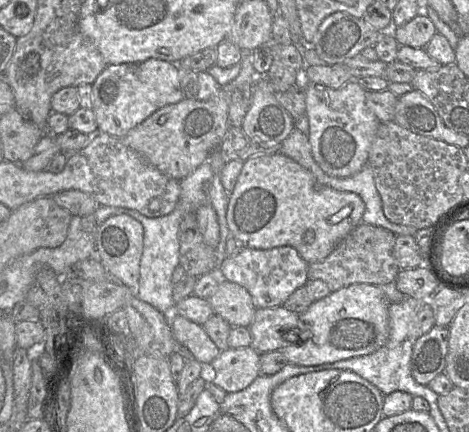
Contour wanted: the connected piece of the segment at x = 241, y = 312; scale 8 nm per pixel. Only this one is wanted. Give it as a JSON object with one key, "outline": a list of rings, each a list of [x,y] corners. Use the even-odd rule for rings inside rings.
{"outline":[[[226,279],[220,280],[216,292],[208,299],[208,301],[211,304],[214,314],[221,316],[232,327],[249,327],[254,318],[255,311],[257,310],[250,293],[243,286]]]}

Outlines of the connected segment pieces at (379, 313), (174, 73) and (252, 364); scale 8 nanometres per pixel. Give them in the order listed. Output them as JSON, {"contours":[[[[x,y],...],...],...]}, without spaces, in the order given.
{"contours":[[[[352,284],[331,292],[299,314],[296,333],[300,341],[280,351],[290,364],[315,366],[372,354],[384,346],[389,338],[390,302],[382,288],[372,284]]],[[[150,58],[141,63],[107,65],[92,84],[92,109],[96,117],[98,131],[117,138],[124,138],[131,129],[158,109],[178,103],[184,98],[185,95],[179,81],[179,66],[156,58]]],[[[252,347],[221,351],[209,367],[206,367],[211,373],[211,382],[227,393],[247,388],[261,375],[260,356]]]]}

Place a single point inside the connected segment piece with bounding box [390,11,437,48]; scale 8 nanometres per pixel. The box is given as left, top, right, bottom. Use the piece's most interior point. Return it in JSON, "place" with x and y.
{"place":[416,33]}

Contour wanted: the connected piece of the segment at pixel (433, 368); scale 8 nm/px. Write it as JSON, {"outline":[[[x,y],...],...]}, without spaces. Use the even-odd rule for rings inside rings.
{"outline":[[[434,326],[417,339],[411,357],[411,373],[422,385],[428,385],[438,374],[444,372],[449,340],[449,326]]]}

